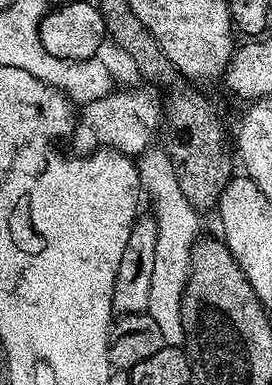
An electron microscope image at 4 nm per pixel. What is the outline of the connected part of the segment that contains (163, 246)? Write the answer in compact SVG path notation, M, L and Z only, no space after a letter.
M149 149L139 156L140 186L145 196L152 198L151 214L156 220L160 236L154 249L154 281L150 281L150 305L147 315L154 317L158 329L162 329L165 344L180 345L184 343L184 326L182 325L182 301L184 286L188 283L188 271L192 268L192 246L197 241L200 223L196 208L186 201L182 185L174 173L167 150Z

